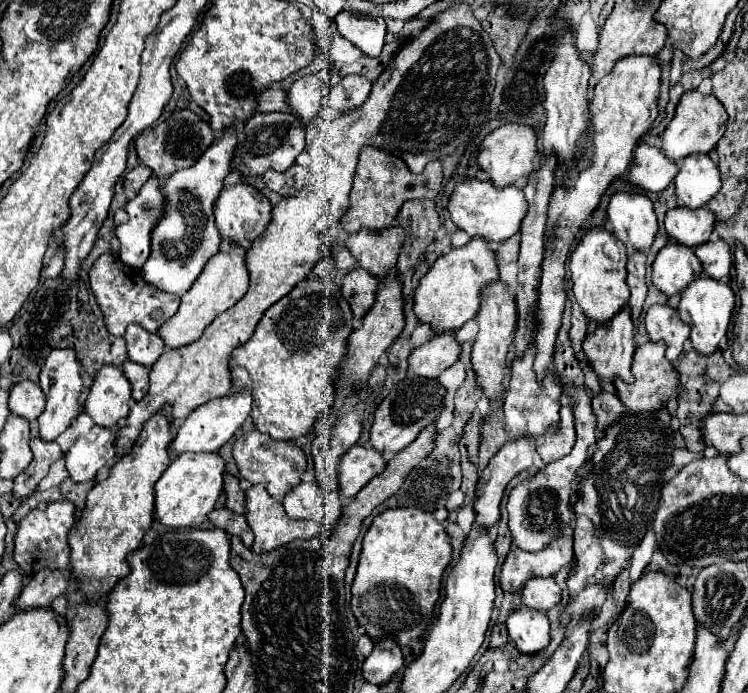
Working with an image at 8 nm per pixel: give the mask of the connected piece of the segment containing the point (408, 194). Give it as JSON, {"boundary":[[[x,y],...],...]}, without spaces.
{"boundary":[[[365,145],[359,153],[359,163],[355,169],[355,181],[349,195],[349,209],[341,217],[341,225],[347,233],[357,229],[385,229],[391,227],[401,205],[409,199],[435,199],[443,181],[443,171],[439,161],[429,161],[423,173],[415,175],[407,169],[405,161],[395,157],[389,151],[383,151],[373,145]]]}

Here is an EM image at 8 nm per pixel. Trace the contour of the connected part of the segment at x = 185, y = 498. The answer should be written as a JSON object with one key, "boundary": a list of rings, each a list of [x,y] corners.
{"boundary":[[[185,453],[177,457],[155,485],[155,519],[165,527],[199,527],[223,491],[225,463],[217,453]]]}

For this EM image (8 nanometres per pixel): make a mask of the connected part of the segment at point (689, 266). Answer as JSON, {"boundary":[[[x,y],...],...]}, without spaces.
{"boundary":[[[669,243],[653,261],[653,283],[665,295],[677,295],[701,275],[701,263],[691,247]]]}

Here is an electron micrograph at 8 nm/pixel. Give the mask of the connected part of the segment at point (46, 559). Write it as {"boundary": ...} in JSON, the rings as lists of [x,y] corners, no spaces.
{"boundary":[[[53,501],[53,503],[47,505],[45,511],[43,509],[33,509],[17,525],[15,551],[13,551],[15,563],[27,575],[35,575],[41,569],[65,569],[65,567],[69,567],[67,533],[69,533],[69,529],[73,529],[75,521],[77,521],[75,507],[69,501]]]}

